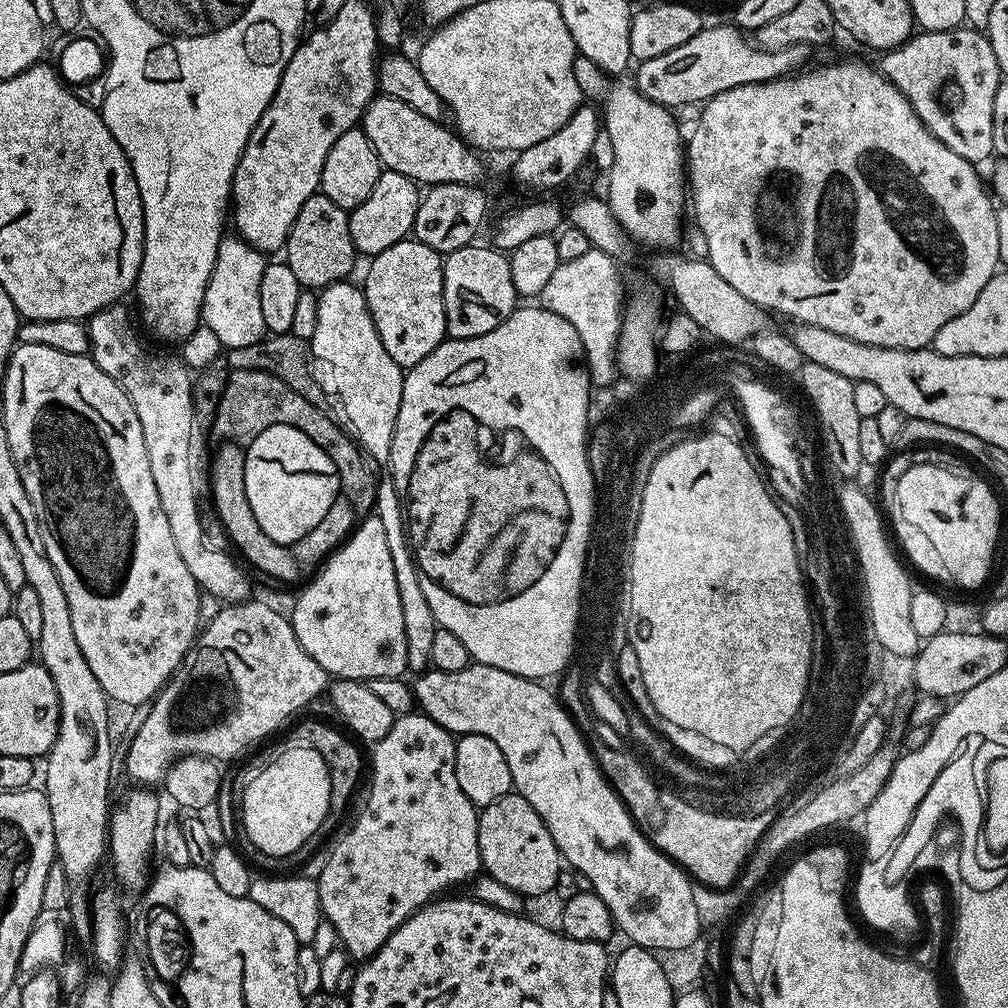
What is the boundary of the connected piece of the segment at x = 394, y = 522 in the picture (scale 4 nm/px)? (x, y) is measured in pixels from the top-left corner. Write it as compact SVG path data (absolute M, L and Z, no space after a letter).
M384 474L379 477L374 514L382 522L386 546L390 546L390 558L394 562L394 582L398 582L398 602L402 602L402 618L406 626L406 662L408 668L414 670L413 673L419 674L431 665L430 649L438 625L434 610L430 610L430 602L426 602L426 594L422 594L422 586L418 582L418 570L416 563L412 561L412 550L408 546L408 533L404 531L404 511L391 475Z

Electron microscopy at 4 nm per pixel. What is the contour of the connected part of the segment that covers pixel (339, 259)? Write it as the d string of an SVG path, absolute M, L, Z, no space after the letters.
M323 194L306 198L288 235L287 252L286 262L290 270L294 270L294 278L298 278L301 289L323 290L331 284L347 281L358 255L350 238L348 212L342 206L334 206Z

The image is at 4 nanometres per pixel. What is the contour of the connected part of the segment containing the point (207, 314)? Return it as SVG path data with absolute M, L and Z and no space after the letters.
M228 234L221 239L202 309L203 327L214 330L221 349L254 346L265 339L268 327L262 318L262 306L258 299L265 263L265 253L251 248L239 235Z

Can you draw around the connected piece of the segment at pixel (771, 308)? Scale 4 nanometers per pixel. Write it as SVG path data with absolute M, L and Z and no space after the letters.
M844 60L841 64L828 64L825 68L816 68L813 72L806 73L805 76L792 74L787 78L770 80L766 84L734 86L734 90L722 90L714 99L707 101L699 109L699 112L701 111L700 121L697 122L692 137L687 137L686 140L686 176L690 181L690 208L691 211L692 208L696 211L695 227L700 228L702 234L706 236L706 243L709 246L706 257L708 263L714 266L714 270L718 270L718 274L722 274L722 278L726 278L726 282L730 282L730 286L734 286L734 290L738 290L738 294L742 294L742 298L750 298L750 302L754 302L759 308L765 309L769 313L781 312L782 315L789 316L792 322L813 324L814 326L822 326L826 330L834 330L834 334L846 334L846 338L854 338L854 342L882 346L883 348L927 348L931 345L934 334L938 334L938 330L942 330L942 326L946 326L946 322L950 322L950 318L958 318L966 310L970 310L970 306L974 306L974 298L978 298L978 294L982 294L982 286L986 286L986 282L990 282L990 278L995 276L1001 267L998 254L997 205L986 189L985 183L983 186L980 182L979 174L972 169L975 168L973 161L954 154L954 150L950 150L950 146L938 142L938 138L934 138L934 134L930 134L930 130L926 130L926 126L918 118L918 114L914 114L910 102L904 95L891 82L884 79L873 65L872 68L870 65L860 64L856 60Z

